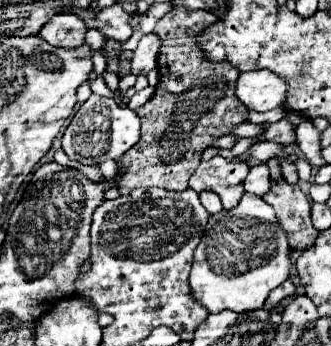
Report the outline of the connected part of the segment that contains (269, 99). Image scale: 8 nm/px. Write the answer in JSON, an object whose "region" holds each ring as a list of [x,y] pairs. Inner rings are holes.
{"region":[[[251,70],[239,74],[235,92],[247,108],[267,112],[285,106],[287,82],[271,70]]]}

